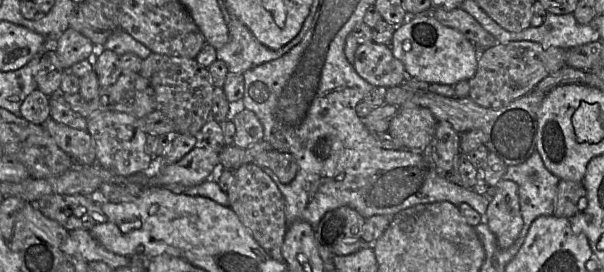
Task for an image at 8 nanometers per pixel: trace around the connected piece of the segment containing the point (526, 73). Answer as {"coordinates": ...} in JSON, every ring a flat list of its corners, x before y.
{"coordinates":[[531,41,497,44,486,50,479,50,475,75,468,80,469,95,475,104,499,109,532,91,544,78,566,66,565,52,568,49,543,47]]}

